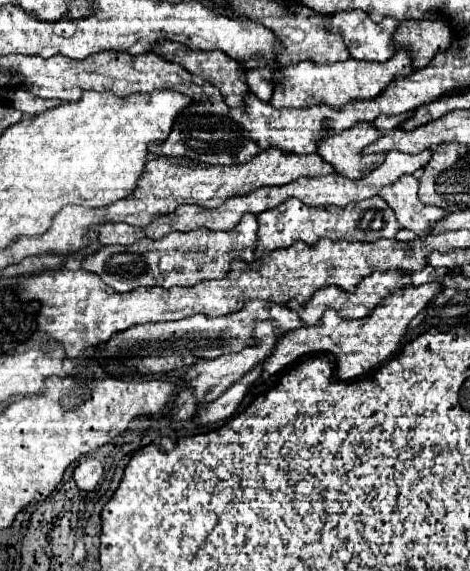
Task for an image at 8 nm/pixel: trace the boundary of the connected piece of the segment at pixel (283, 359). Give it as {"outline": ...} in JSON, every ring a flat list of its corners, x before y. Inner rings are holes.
{"outline":[[426,283,426,285,418,287,418,289,412,289,412,287,398,289,392,295,384,297,382,303,366,319,354,319,354,321,346,321,334,309,330,309,330,311,324,313,322,325,312,325,312,327,306,325,306,327,300,327,300,329,284,333,282,339,278,339,278,347,274,347,274,355,270,355,270,359,262,361,262,369,266,373,274,375,276,371,288,367,292,361,296,361,302,355,330,353,330,355,334,355,336,375,342,381,366,375,374,365,390,359,396,353,396,347,400,345,400,341,404,337,404,331,410,325,410,321,440,291,442,291,442,287,438,283]]}

